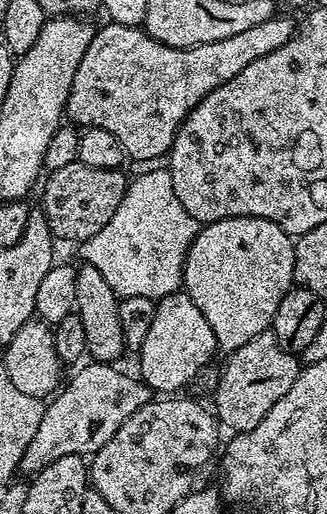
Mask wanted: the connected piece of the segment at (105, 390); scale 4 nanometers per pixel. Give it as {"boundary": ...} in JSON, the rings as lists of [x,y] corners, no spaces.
{"boundary":[[[108,364],[91,365],[82,367],[69,382],[67,379],[59,393],[45,405],[42,424],[38,424],[34,440],[30,440],[26,452],[22,452],[21,475],[38,475],[44,466],[49,466],[54,460],[62,460],[62,456],[96,454],[127,418],[149,402],[150,391],[139,377],[132,375],[131,378],[116,370],[120,368]]]}

